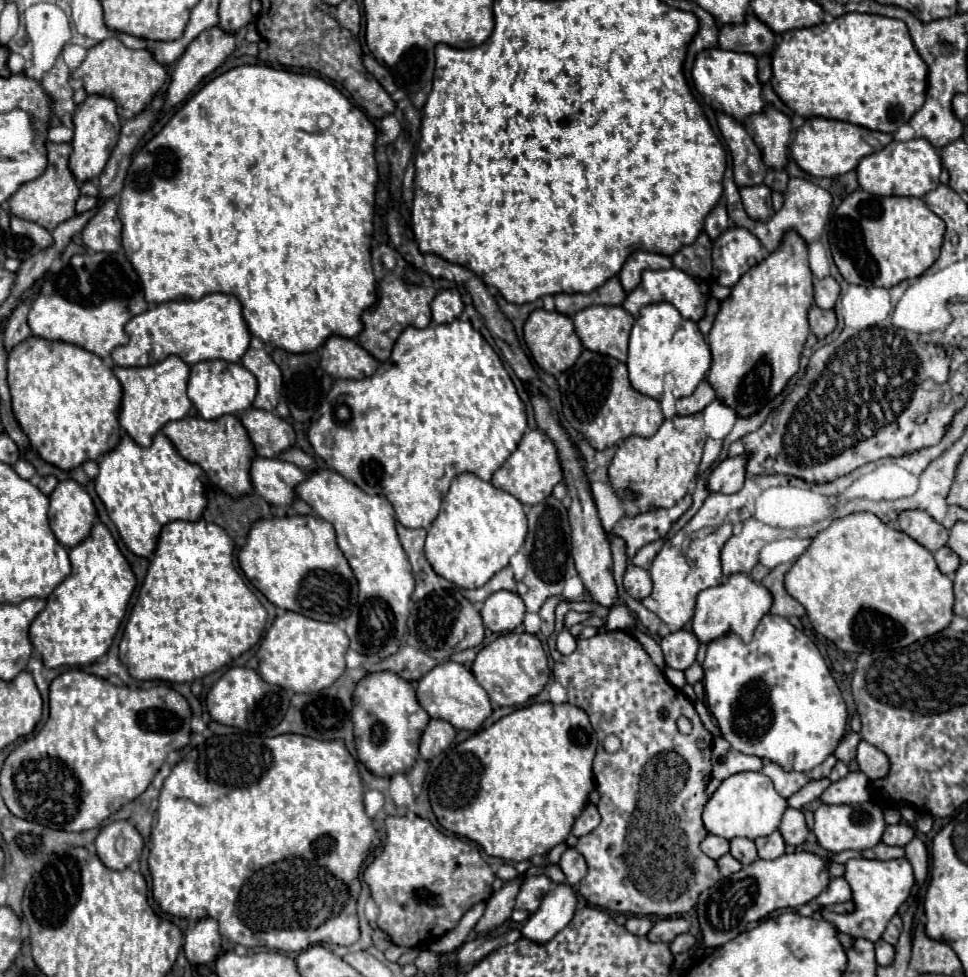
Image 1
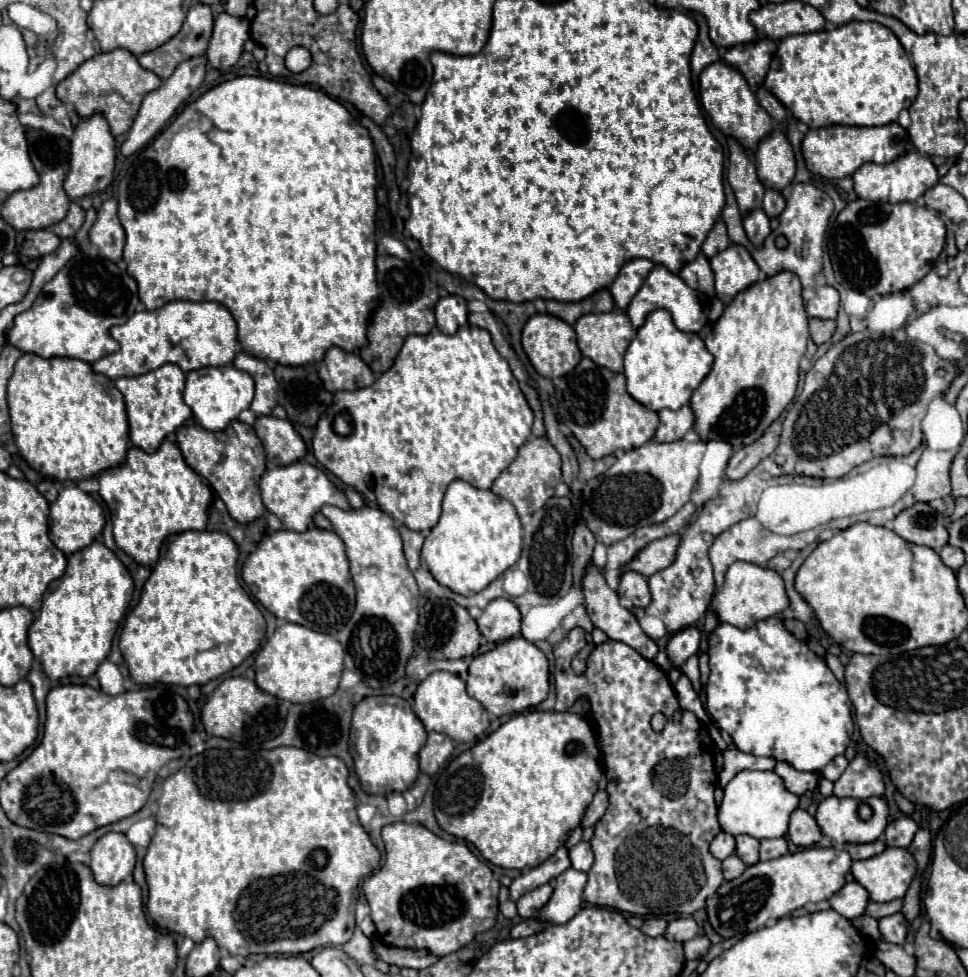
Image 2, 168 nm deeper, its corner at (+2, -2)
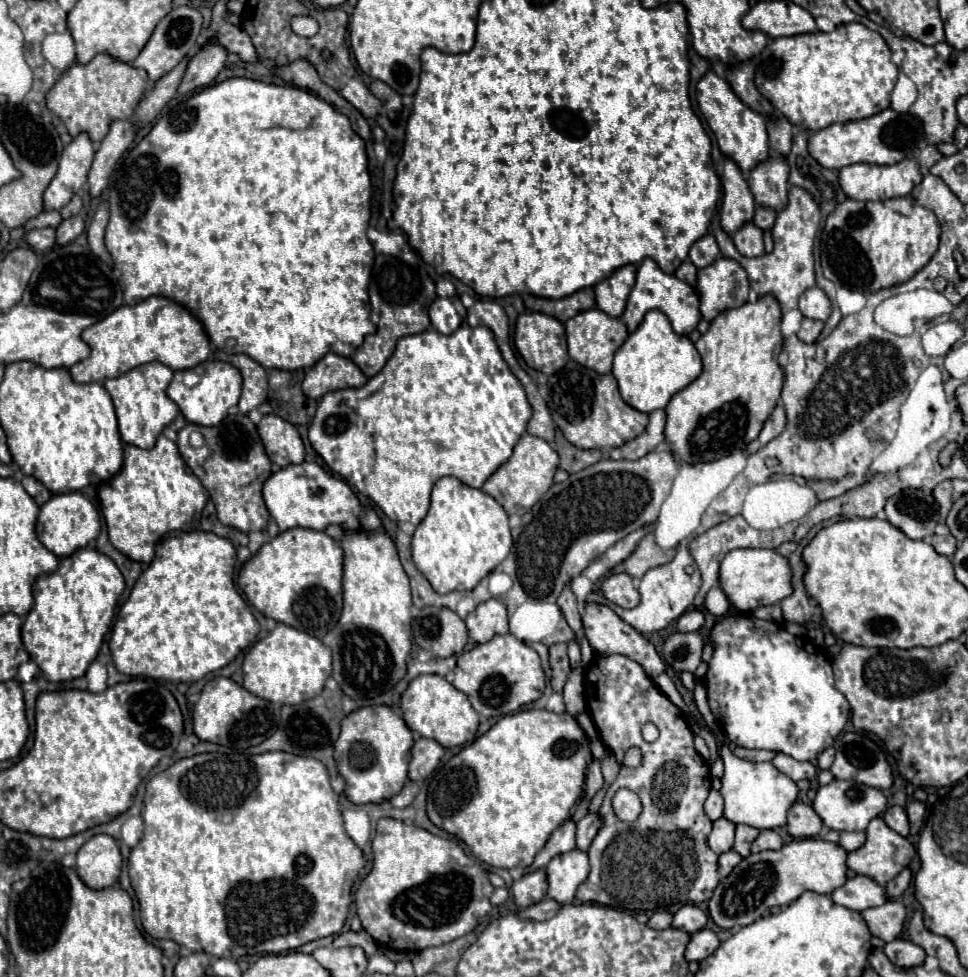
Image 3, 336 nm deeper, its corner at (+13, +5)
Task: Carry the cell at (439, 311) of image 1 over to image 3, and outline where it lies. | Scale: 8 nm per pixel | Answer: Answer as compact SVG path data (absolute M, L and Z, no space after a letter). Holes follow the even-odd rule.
M458 297L435 298L433 304L429 306L429 318L431 326L441 332L449 334L455 328L463 324L467 315L467 310Z

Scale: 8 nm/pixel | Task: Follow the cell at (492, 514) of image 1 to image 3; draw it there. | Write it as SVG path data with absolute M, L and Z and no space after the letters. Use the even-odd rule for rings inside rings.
M445 476L433 486L431 508L412 536L411 556L433 590L447 594L453 590L473 590L481 578L507 558L511 544L503 506L487 492Z

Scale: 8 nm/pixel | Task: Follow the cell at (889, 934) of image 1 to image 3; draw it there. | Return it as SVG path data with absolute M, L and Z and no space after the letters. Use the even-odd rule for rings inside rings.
M887 900L881 906L863 910L861 916L867 922L873 936L881 938L883 942L889 942L889 940L895 940L903 930L905 906L897 900Z

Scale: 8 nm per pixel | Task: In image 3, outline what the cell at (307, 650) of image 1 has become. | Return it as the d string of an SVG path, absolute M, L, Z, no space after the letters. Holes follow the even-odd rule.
M277 624L275 630L249 648L243 660L243 674L243 686L255 696L281 704L301 704L321 694L325 680L331 676L331 652L319 638L293 626Z

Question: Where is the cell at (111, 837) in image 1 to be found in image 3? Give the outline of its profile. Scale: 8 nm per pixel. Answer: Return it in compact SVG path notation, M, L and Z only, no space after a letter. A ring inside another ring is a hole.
M97 834L77 852L77 874L89 888L107 888L117 884L121 874L119 842L109 834Z

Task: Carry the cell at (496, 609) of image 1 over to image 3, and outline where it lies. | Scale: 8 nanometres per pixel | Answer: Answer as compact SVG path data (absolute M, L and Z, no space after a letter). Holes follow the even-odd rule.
M497 598L481 602L465 618L465 622L467 622L467 628L469 628L469 636L479 644L491 640L495 634L507 634L509 632L507 606Z

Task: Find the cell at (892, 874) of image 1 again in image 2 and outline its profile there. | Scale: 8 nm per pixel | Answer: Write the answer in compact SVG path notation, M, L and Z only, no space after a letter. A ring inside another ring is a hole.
M886 847L880 855L854 861L852 865L852 875L868 889L870 899L876 903L904 897L916 871L916 859L912 859L912 853L902 847Z

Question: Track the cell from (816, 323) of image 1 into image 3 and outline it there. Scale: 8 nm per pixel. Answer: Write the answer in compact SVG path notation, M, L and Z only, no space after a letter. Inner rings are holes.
M803 318L801 328L799 328L799 332L797 332L797 338L803 340L803 342L815 342L817 336L821 334L821 330L823 330L823 322L821 322L821 320Z

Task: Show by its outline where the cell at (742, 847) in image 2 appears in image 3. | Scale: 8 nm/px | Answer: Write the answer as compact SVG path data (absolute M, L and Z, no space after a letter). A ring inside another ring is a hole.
M739 824L737 830L735 830L735 844L733 844L733 850L739 852L743 858L749 856L749 850L751 850L751 842L757 838L759 830L757 828L749 828L745 824Z

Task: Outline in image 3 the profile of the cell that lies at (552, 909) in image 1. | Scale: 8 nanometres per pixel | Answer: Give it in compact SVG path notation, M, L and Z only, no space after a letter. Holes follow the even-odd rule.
M581 850L565 852L561 856L555 856L547 864L547 898L553 898L559 904L573 902L577 886L587 878L589 874L589 860L587 854Z

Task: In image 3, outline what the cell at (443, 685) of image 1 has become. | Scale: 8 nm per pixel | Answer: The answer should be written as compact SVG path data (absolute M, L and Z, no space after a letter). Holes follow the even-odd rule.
M419 674L413 678L401 696L401 710L411 730L437 740L445 748L469 744L475 740L479 726L477 712L469 704L469 698L439 674Z

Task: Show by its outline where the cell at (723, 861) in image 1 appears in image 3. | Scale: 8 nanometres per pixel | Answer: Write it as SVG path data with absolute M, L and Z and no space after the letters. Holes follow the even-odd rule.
M735 850L723 852L723 854L719 856L719 876L725 878L739 862L741 862L741 856L739 856Z

